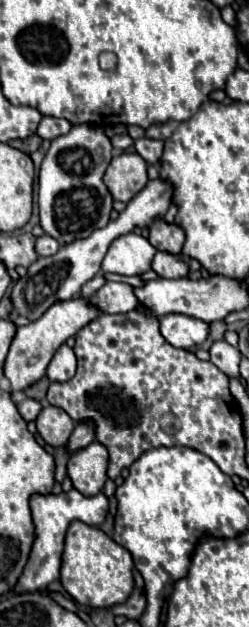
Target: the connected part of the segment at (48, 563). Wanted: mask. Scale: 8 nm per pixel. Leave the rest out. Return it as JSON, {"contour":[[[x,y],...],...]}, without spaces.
{"contour":[[[72,489],[70,493],[60,495],[46,495],[46,497],[32,497],[32,519],[36,525],[36,541],[32,545],[32,557],[28,559],[28,569],[24,569],[24,577],[20,577],[20,589],[16,591],[38,591],[48,587],[52,581],[60,577],[60,557],[64,551],[64,535],[68,525],[78,519],[92,527],[98,527],[106,513],[108,513],[108,499],[104,493],[98,493],[96,497],[84,497],[80,491]]]}

